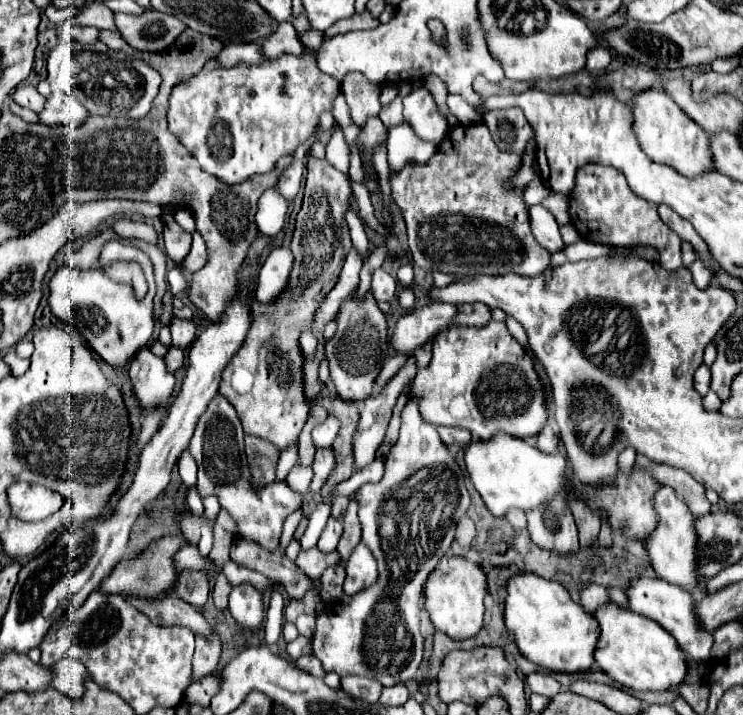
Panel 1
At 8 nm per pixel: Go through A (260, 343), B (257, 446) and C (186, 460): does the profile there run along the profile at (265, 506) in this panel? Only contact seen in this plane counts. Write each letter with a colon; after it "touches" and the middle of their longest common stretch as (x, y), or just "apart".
A: touches (234, 410)
B: touches (249, 466)
C: touches (196, 465)

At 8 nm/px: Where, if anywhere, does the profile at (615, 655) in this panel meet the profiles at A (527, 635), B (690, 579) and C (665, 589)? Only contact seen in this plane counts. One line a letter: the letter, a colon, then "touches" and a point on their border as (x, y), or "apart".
A: touches (597, 640)
B: apart
C: touches (665, 629)

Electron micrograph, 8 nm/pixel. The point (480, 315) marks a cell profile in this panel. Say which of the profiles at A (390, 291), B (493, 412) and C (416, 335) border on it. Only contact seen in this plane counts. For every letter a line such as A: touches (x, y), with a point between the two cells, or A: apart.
A: apart
B: touches (470, 326)
C: touches (454, 316)

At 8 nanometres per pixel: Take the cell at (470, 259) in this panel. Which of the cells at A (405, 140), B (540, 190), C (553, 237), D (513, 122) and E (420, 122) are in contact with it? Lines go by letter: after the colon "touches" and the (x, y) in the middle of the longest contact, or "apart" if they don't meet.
A: touches (429, 158)
B: touches (523, 198)
C: touches (534, 235)
D: touches (496, 144)
E: touches (443, 138)

